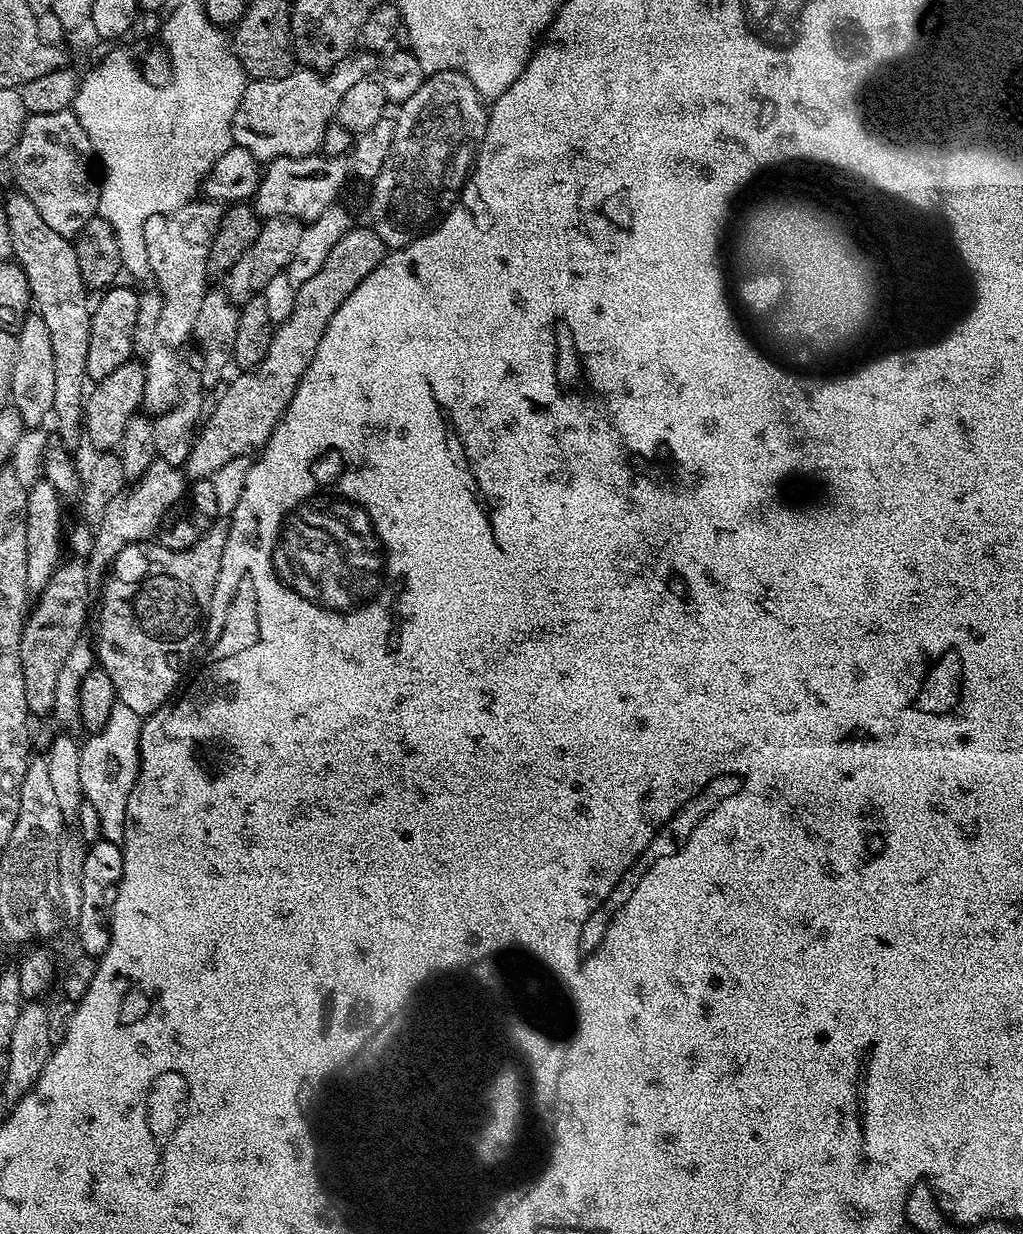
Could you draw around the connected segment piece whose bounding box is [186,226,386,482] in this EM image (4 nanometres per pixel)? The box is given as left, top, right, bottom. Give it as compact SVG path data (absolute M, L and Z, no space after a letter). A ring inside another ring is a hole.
M353 226L338 240L334 250L326 254L322 270L297 287L294 314L273 331L264 361L254 369L241 371L240 377L221 394L212 417L203 421L188 455L186 476L189 481L215 477L215 472L222 471L227 464L259 453L290 406L298 382L302 382L302 374L306 374L318 350L318 342L322 342L322 334L326 334L326 326L330 326L330 318L334 318L338 306L342 306L342 302L346 302L356 287L383 262L385 255L386 246L372 227Z

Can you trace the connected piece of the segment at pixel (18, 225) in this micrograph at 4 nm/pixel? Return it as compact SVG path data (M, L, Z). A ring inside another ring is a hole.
M13 193L4 202L7 210L7 226L11 232L13 259L23 268L31 294L56 292L56 288L88 288L82 278L75 243L69 237L51 229L23 193Z

